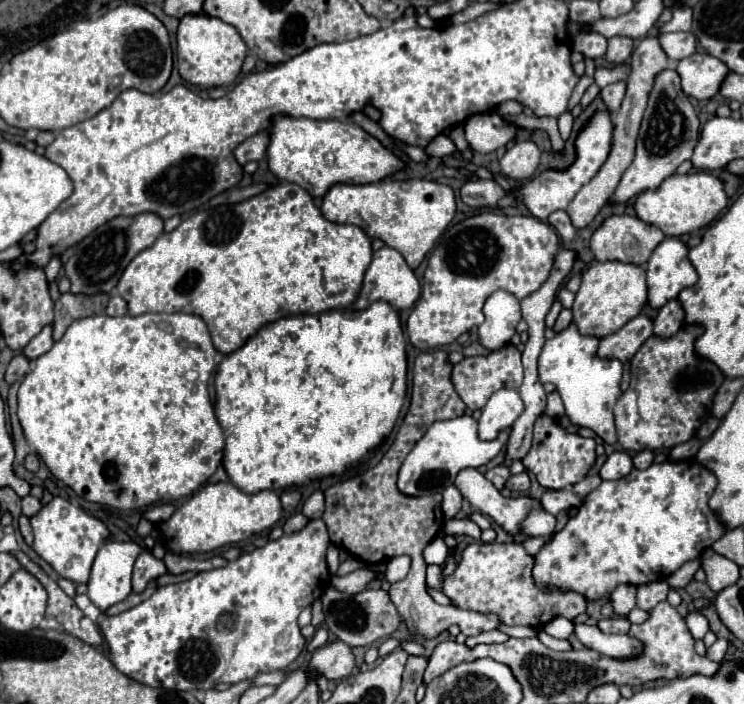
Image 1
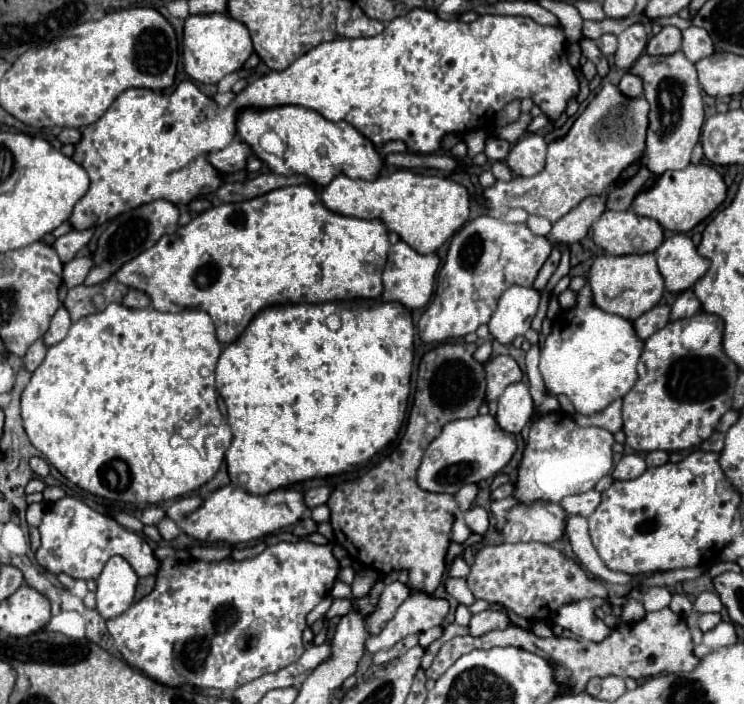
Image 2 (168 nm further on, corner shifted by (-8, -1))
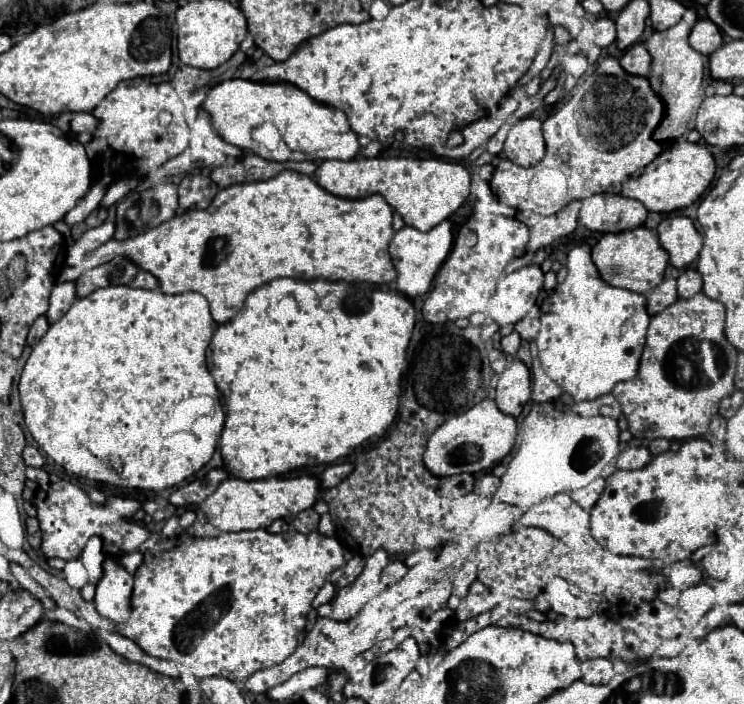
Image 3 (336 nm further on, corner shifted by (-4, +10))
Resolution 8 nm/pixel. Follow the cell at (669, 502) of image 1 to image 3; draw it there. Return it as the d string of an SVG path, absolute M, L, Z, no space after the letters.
M687 439L679 451L663 451L659 455L653 455L647 465L639 467L639 469L615 469L607 479L605 479L605 489L601 493L601 497L597 499L597 503L591 507L591 535L593 539L607 551L615 553L615 555L639 555L639 557L647 557L647 559L661 559L667 565L687 559L695 549L699 549L701 545L709 545L709 543L717 543L717 523L721 519L721 513L727 511L727 483L723 479L717 479L715 475L715 461L713 461L713 445L707 439Z

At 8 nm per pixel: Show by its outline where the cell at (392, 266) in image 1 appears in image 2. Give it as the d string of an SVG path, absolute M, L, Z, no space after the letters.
M399 240L397 244L391 246L387 266L383 270L383 300L385 302L401 302L403 306L415 310L415 308L425 308L433 296L433 286L435 286L435 274L439 270L441 258L437 252L433 254L419 254L415 252L407 242Z

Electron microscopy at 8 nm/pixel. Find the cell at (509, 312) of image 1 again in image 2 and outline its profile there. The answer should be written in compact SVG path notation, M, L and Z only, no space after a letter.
M511 286L499 300L497 310L489 320L491 336L501 344L511 344L531 328L531 320L539 308L541 292L525 286Z

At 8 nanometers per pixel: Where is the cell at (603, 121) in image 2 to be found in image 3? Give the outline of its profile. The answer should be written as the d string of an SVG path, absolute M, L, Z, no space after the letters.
M607 57L591 75L589 87L585 87L585 91L581 91L579 95L573 95L573 99L561 105L561 109L553 117L543 121L545 157L533 167L517 167L509 159L501 159L489 183L491 191L501 203L515 205L517 209L531 209L539 215L553 215L569 201L587 199L595 193L619 195L623 183L637 171L645 169L657 157L661 145L651 139L651 133L657 127L659 119L661 103L649 89L647 79L627 75L617 59Z

